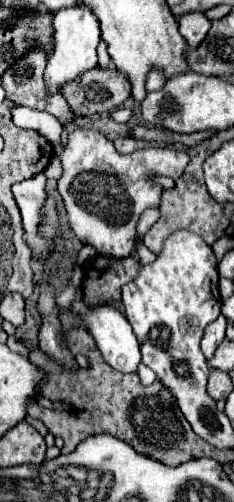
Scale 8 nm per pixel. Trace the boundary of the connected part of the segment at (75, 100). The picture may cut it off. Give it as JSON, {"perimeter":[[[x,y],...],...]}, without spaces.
{"perimeter":[[[91,71],[65,87],[63,97],[77,115],[109,113],[131,95],[129,81],[117,71]]]}

